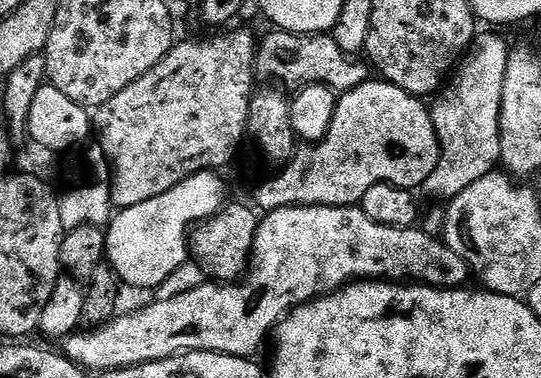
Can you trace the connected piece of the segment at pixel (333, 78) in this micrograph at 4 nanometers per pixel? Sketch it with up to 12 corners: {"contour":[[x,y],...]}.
{"contour":[[277,29],[256,69],[284,88],[369,81],[369,63],[328,34]]}

